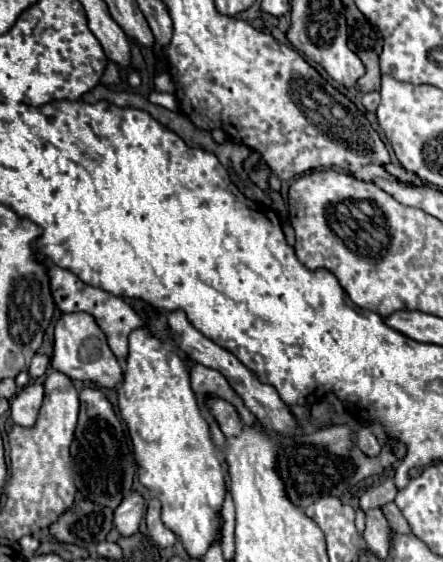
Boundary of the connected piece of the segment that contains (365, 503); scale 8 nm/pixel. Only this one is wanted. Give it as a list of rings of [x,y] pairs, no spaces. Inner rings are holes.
[[[388,477],[383,482],[369,487],[366,492],[359,499],[359,506],[364,512],[374,507],[382,508],[384,504],[393,502],[398,490],[393,477]]]

